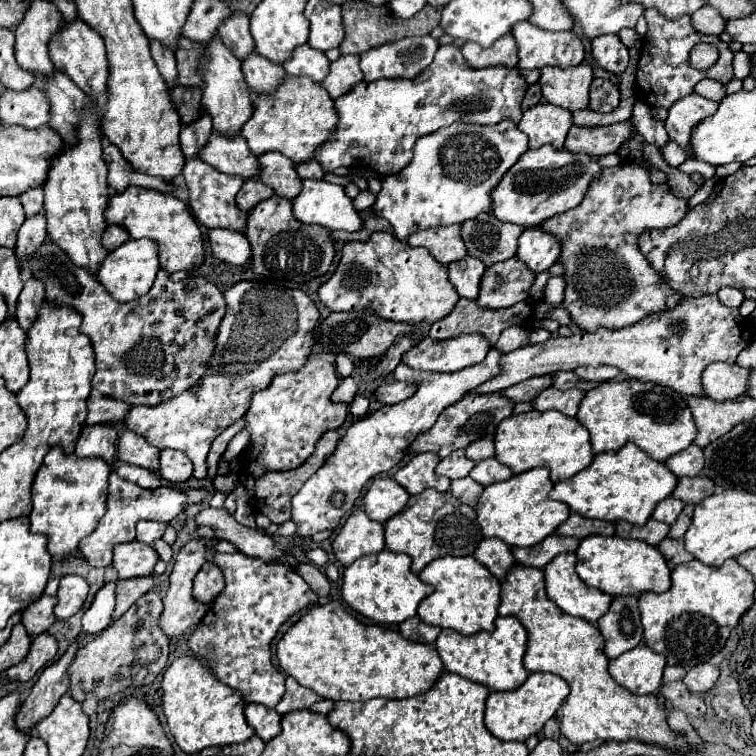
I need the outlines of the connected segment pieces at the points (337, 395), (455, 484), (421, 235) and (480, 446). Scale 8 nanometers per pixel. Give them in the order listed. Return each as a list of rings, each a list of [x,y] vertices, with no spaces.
[[[347,377],[341,381],[339,389],[333,393],[333,401],[343,401],[343,403],[351,403],[353,397],[357,393],[357,381],[353,377]]]
[[[471,477],[453,479],[451,481],[451,487],[449,487],[449,493],[453,497],[457,497],[459,501],[463,501],[465,505],[471,505],[471,507],[477,505],[477,499],[479,499],[481,491],[483,491],[483,487],[477,481],[473,481]]]
[[[443,225],[437,229],[417,231],[409,237],[409,245],[429,249],[429,253],[441,265],[449,265],[451,261],[465,257],[465,245],[459,235],[459,225]]]
[[[485,435],[485,437],[479,437],[475,439],[473,443],[469,443],[465,447],[465,455],[471,459],[471,461],[481,461],[481,459],[489,459],[495,455],[495,447],[493,447],[493,435]]]

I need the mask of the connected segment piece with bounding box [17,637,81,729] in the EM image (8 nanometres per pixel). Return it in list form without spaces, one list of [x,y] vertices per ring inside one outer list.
[[[77,637],[75,641],[71,641],[69,649],[61,655],[59,661],[45,667],[45,671],[33,685],[29,697],[25,699],[25,703],[17,715],[17,727],[33,729],[39,719],[47,717],[55,709],[61,695],[65,695],[65,691],[69,689],[69,663],[73,663],[79,647],[81,647],[81,643]]]

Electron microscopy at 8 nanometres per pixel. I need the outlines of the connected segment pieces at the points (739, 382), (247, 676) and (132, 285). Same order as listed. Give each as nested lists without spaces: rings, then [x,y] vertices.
[[[711,363],[703,369],[701,385],[703,393],[715,401],[735,399],[745,393],[747,389],[747,375],[749,369],[729,363]]]
[[[215,553],[213,561],[225,575],[225,589],[191,635],[189,647],[207,657],[213,673],[237,689],[245,701],[275,707],[285,693],[285,675],[277,675],[271,663],[271,641],[291,613],[315,603],[315,593],[291,565],[281,561],[263,561],[243,553]]]
[[[109,225],[101,235],[101,245],[111,253],[103,259],[103,263],[99,265],[99,269],[95,273],[97,281],[113,295],[113,299],[117,299],[121,303],[127,303],[127,301],[133,301],[133,299],[145,295],[151,289],[155,275],[159,271],[157,243],[149,241],[149,239],[137,239],[137,241],[129,239],[129,233],[125,233],[121,227]]]

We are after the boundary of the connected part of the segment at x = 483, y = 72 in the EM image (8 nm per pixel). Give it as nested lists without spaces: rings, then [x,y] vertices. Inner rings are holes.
[[[453,45],[439,47],[433,63],[413,79],[381,79],[373,83],[357,83],[345,95],[333,99],[339,121],[329,141],[317,151],[315,159],[323,171],[341,165],[359,169],[375,169],[379,175],[399,173],[413,157],[413,145],[419,137],[433,133],[455,121],[491,125],[503,119],[521,119],[521,99],[527,83],[517,69],[489,67],[473,69]]]

